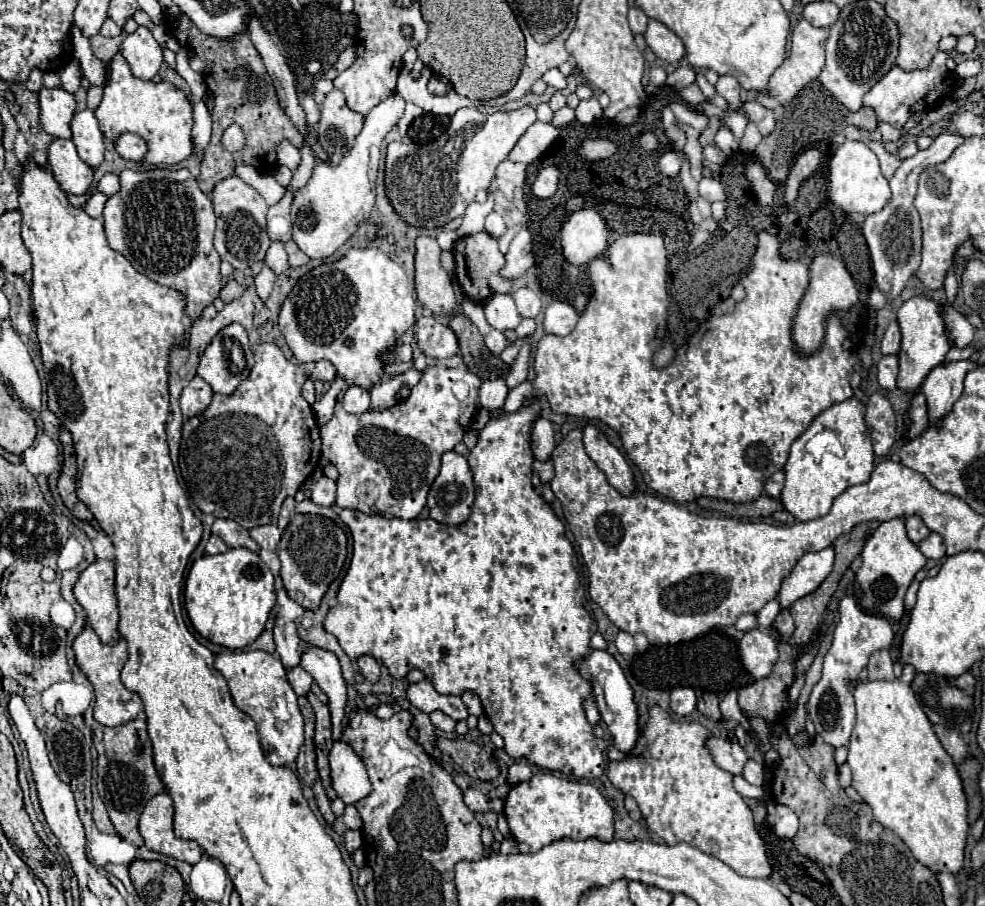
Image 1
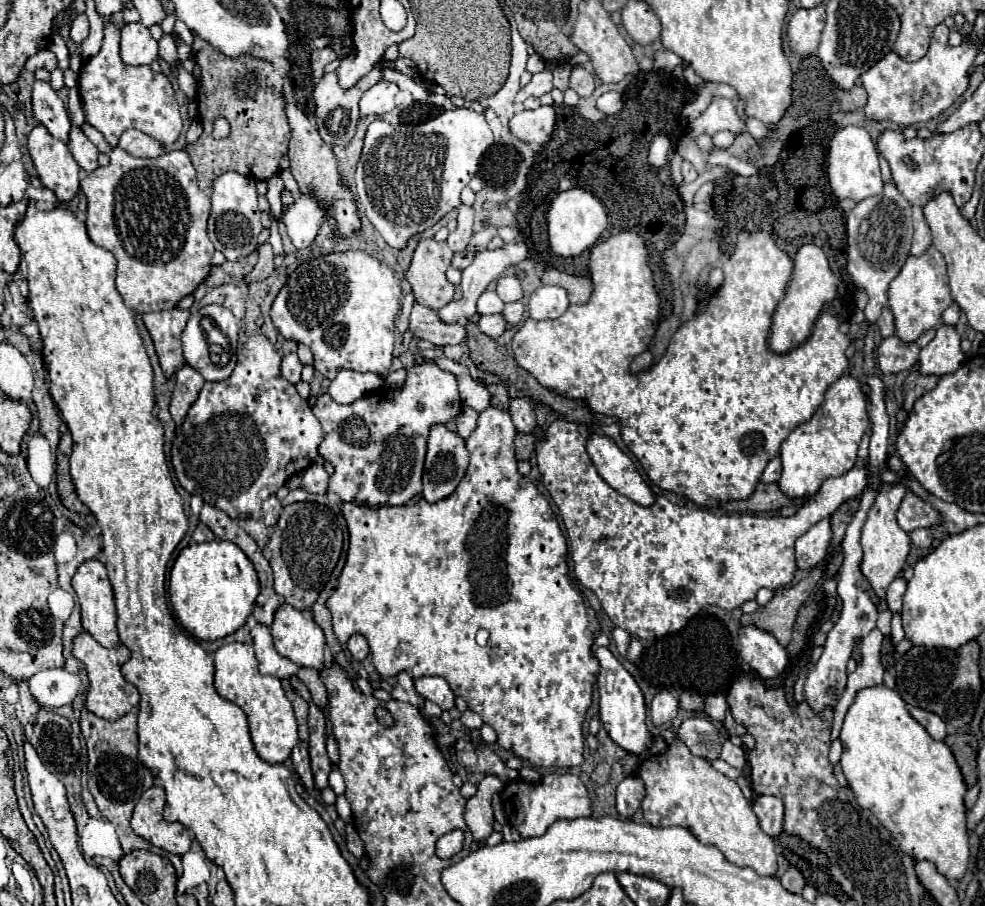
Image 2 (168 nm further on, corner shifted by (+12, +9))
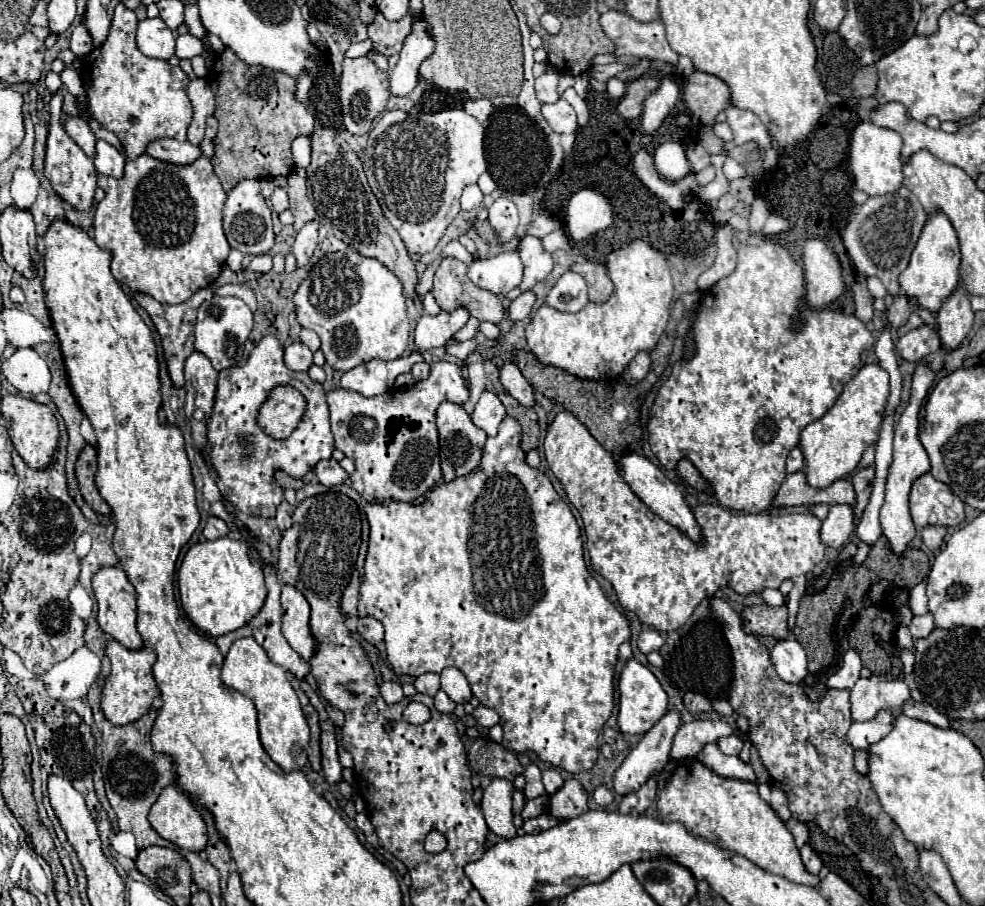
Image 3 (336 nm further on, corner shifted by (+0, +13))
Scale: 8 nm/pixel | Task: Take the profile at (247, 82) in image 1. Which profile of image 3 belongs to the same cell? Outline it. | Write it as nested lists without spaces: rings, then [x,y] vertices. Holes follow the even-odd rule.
[[[224,49],[214,65],[210,85],[216,97],[214,117],[220,123],[214,157],[210,161],[222,187],[230,191],[240,179],[248,179],[248,177],[250,179],[266,179],[278,175],[288,177],[294,169],[294,161],[290,153],[292,141],[300,135],[310,135],[314,129],[314,115],[310,113],[310,109],[306,109],[304,103],[296,99],[296,79],[288,77],[286,73],[280,73],[280,81],[278,81],[278,73],[274,69],[266,69],[262,65],[246,65],[230,49]]]

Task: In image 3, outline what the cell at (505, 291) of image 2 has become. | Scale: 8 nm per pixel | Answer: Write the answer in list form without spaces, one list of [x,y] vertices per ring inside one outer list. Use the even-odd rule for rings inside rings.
[[[506,251],[492,259],[478,259],[468,269],[470,281],[496,295],[506,295],[522,283],[522,261],[518,251]]]

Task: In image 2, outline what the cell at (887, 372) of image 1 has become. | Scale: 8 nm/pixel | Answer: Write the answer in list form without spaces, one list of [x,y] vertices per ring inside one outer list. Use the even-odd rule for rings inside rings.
[[[896,335],[884,339],[876,349],[876,361],[884,375],[910,369],[918,361],[920,347],[916,343],[904,343]]]

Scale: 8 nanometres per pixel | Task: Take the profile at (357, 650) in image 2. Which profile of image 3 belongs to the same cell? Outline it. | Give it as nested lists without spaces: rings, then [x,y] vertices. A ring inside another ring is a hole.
[[[374,617],[358,619],[358,633],[360,633],[362,639],[366,639],[372,645],[378,645],[384,639],[384,627]]]

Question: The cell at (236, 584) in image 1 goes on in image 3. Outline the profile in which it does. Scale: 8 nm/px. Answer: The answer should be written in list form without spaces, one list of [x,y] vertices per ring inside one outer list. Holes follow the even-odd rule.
[[[232,537],[202,541],[188,549],[178,569],[180,601],[190,621],[210,637],[220,637],[244,627],[264,605],[266,585],[262,561],[246,543]]]

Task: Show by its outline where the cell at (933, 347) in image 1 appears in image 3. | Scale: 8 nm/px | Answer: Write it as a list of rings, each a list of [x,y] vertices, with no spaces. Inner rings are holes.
[[[934,213],[928,217],[922,235],[912,251],[912,259],[908,267],[900,273],[900,287],[910,297],[912,307],[926,309],[932,313],[940,311],[940,305],[956,291],[958,287],[958,269],[960,269],[960,249],[952,223],[942,213]]]

